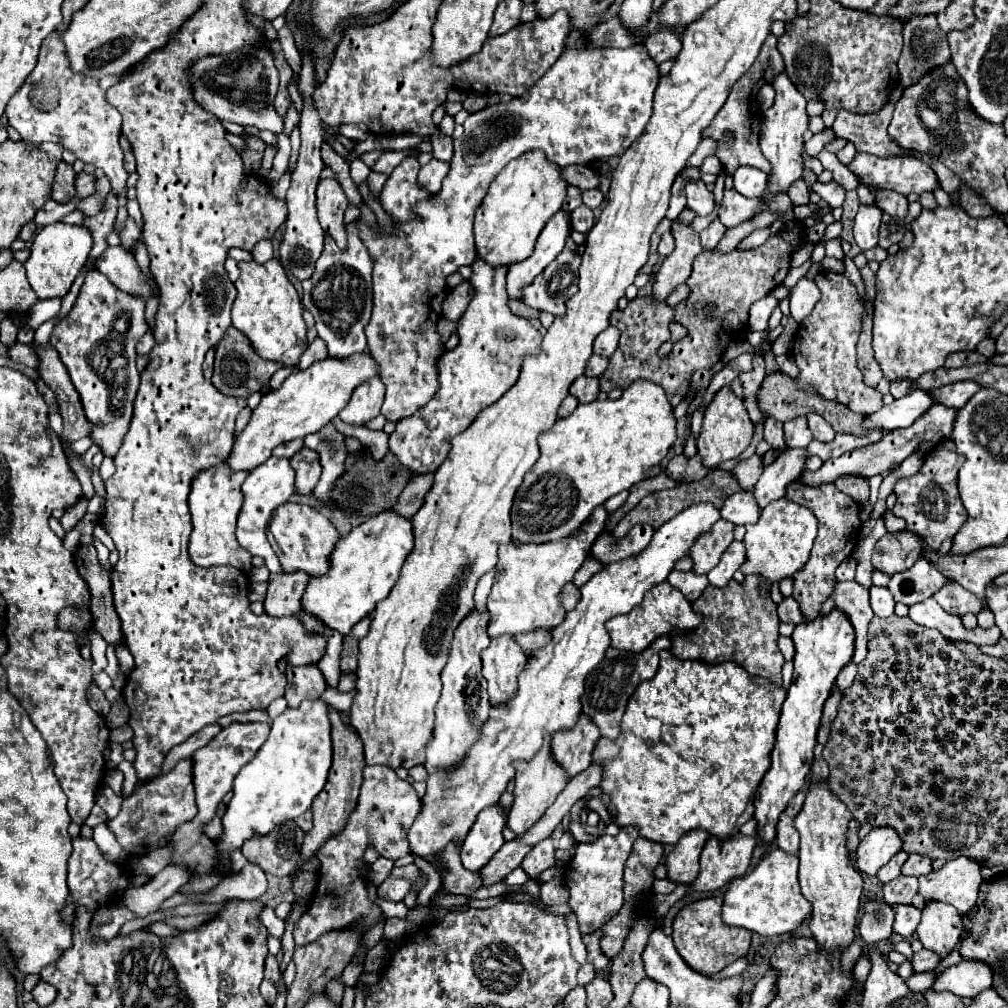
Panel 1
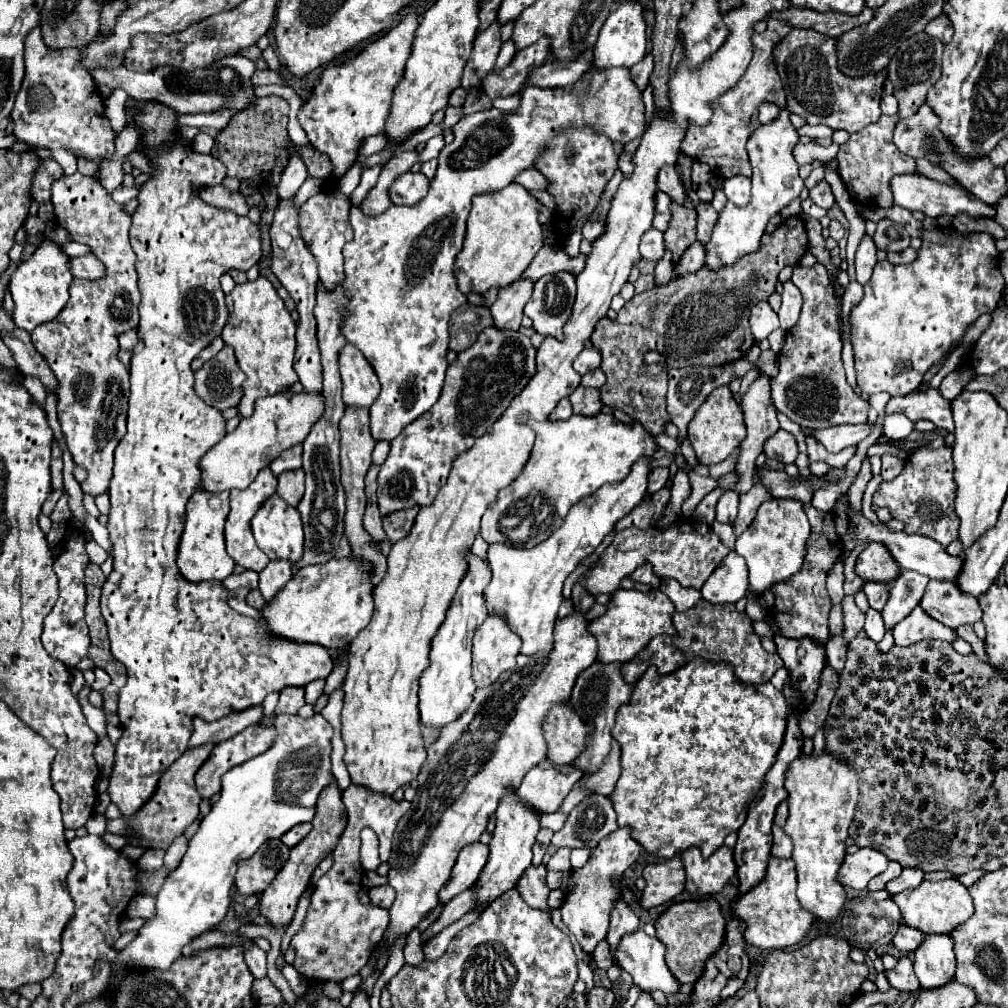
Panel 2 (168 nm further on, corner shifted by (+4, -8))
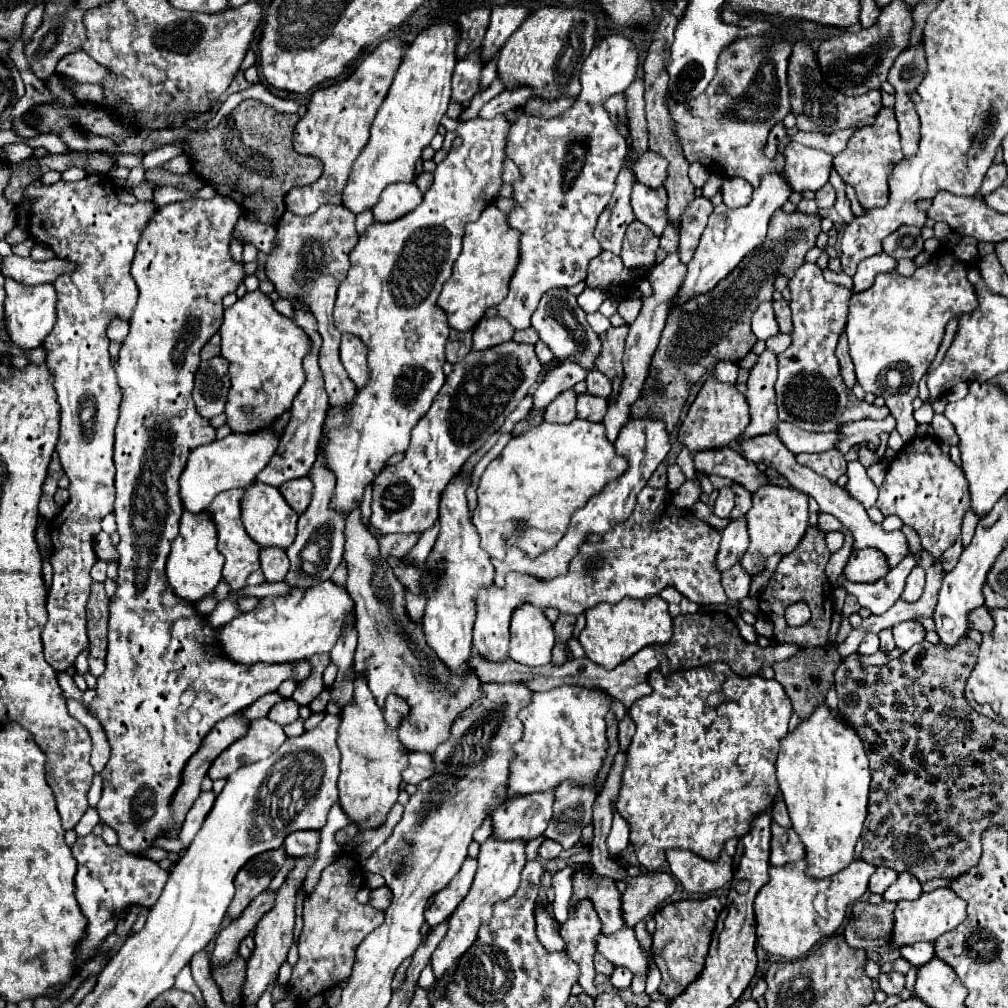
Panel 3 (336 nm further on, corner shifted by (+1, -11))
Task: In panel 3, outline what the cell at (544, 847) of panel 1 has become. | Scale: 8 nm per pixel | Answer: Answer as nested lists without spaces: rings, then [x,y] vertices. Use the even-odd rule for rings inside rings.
[[[538,904],[534,910],[536,916],[536,930],[538,930],[538,940],[546,946],[546,950],[566,950],[566,944],[558,932],[558,922],[554,916],[546,910],[544,904]]]

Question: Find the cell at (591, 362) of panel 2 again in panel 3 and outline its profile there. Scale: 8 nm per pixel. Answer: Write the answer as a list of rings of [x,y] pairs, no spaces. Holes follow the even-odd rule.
[[[564,362],[560,364],[556,370],[552,370],[546,380],[538,386],[538,390],[534,392],[534,408],[536,410],[546,410],[546,406],[558,396],[562,394],[564,390],[572,388],[574,384],[586,380],[590,370],[586,368],[580,368],[580,364],[574,364],[574,362]]]

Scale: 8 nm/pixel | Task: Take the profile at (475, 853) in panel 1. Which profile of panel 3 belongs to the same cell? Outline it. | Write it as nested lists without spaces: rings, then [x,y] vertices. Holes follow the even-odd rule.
[[[466,858],[460,872],[452,878],[452,882],[448,884],[448,888],[440,890],[436,896],[432,896],[432,900],[428,902],[426,908],[426,922],[434,928],[436,924],[440,924],[442,920],[446,920],[456,906],[466,898],[472,880],[476,874],[476,858]]]

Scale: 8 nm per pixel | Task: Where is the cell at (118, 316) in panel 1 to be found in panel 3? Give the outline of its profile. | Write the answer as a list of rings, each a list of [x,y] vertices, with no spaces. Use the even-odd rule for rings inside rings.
[[[90,174],[80,182],[56,182],[52,186],[42,186],[34,182],[26,188],[24,198],[32,198],[32,214],[30,214],[30,236],[38,242],[50,246],[58,258],[66,258],[76,262],[80,268],[74,274],[62,274],[54,286],[58,292],[58,322],[52,332],[44,340],[46,348],[46,366],[54,376],[54,388],[58,394],[58,404],[62,408],[60,416],[60,440],[56,452],[60,456],[62,468],[70,478],[70,500],[62,508],[62,512],[50,522],[50,538],[52,538],[52,566],[54,580],[48,590],[48,622],[42,630],[44,656],[46,662],[56,672],[66,672],[74,666],[80,652],[88,648],[86,634],[86,602],[90,594],[90,570],[98,560],[94,554],[94,536],[100,532],[102,518],[112,512],[114,506],[114,430],[120,414],[120,384],[116,380],[114,362],[110,358],[110,338],[106,336],[108,322],[120,318],[130,320],[134,306],[138,302],[138,288],[130,276],[130,264],[134,260],[136,244],[140,240],[142,228],[148,224],[152,214],[156,212],[154,202],[136,202],[132,206],[122,204],[114,192],[112,178],[106,174]]]

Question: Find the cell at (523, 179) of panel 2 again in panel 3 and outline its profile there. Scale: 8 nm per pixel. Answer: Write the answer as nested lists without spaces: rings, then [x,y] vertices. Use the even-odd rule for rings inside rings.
[[[504,160],[504,174],[502,174],[502,178],[508,184],[520,180],[520,170],[516,168],[516,164],[512,164],[512,160]]]

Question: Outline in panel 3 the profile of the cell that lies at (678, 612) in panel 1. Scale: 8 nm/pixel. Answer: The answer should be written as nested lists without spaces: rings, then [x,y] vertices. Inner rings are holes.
[[[650,596],[644,600],[622,598],[616,604],[596,604],[586,612],[586,628],[580,632],[578,640],[586,656],[612,670],[624,660],[632,658],[638,650],[650,644],[664,644],[672,638],[672,616],[668,614],[668,602],[660,596]]]

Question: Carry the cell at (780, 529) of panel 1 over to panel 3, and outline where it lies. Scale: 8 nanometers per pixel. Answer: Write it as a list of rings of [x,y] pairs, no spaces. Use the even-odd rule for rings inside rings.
[[[762,486],[752,494],[752,508],[748,510],[748,534],[750,534],[750,554],[760,554],[768,558],[772,554],[786,556],[796,550],[796,544],[804,538],[808,528],[808,496],[796,488],[784,486]]]

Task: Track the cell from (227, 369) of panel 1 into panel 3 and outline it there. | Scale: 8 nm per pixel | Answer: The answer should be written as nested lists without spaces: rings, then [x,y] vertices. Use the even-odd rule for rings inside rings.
[[[214,356],[200,364],[194,384],[194,402],[204,418],[214,418],[224,412],[228,400],[228,360]]]

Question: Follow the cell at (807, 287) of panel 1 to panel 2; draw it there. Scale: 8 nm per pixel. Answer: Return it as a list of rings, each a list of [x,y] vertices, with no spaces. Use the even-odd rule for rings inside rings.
[[[787,281],[783,285],[783,295],[781,297],[783,297],[783,305],[779,309],[779,321],[781,321],[781,329],[789,331],[797,323],[797,319],[799,319],[803,299],[801,299],[799,289],[791,281]]]

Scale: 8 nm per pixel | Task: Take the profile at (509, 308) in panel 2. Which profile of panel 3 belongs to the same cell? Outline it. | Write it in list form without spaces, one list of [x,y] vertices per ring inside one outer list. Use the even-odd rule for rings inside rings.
[[[494,316],[494,318],[482,318],[474,330],[474,350],[484,350],[484,348],[492,348],[496,344],[508,342],[514,336],[514,328],[512,324],[508,324],[508,320],[504,320],[502,316]]]

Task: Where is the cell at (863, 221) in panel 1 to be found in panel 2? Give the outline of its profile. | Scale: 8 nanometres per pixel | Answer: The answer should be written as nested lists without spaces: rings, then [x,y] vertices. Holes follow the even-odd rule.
[[[863,237],[859,249],[857,249],[857,255],[855,255],[855,271],[857,271],[857,281],[861,285],[865,285],[869,279],[871,279],[871,273],[873,273],[873,267],[877,263],[877,247],[873,243],[871,237]]]

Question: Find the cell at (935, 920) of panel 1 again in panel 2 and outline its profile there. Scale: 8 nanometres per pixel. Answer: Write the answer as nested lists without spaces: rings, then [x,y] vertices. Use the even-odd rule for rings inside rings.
[[[929,935],[913,953],[913,969],[921,989],[937,989],[953,981],[955,957],[949,935]]]

